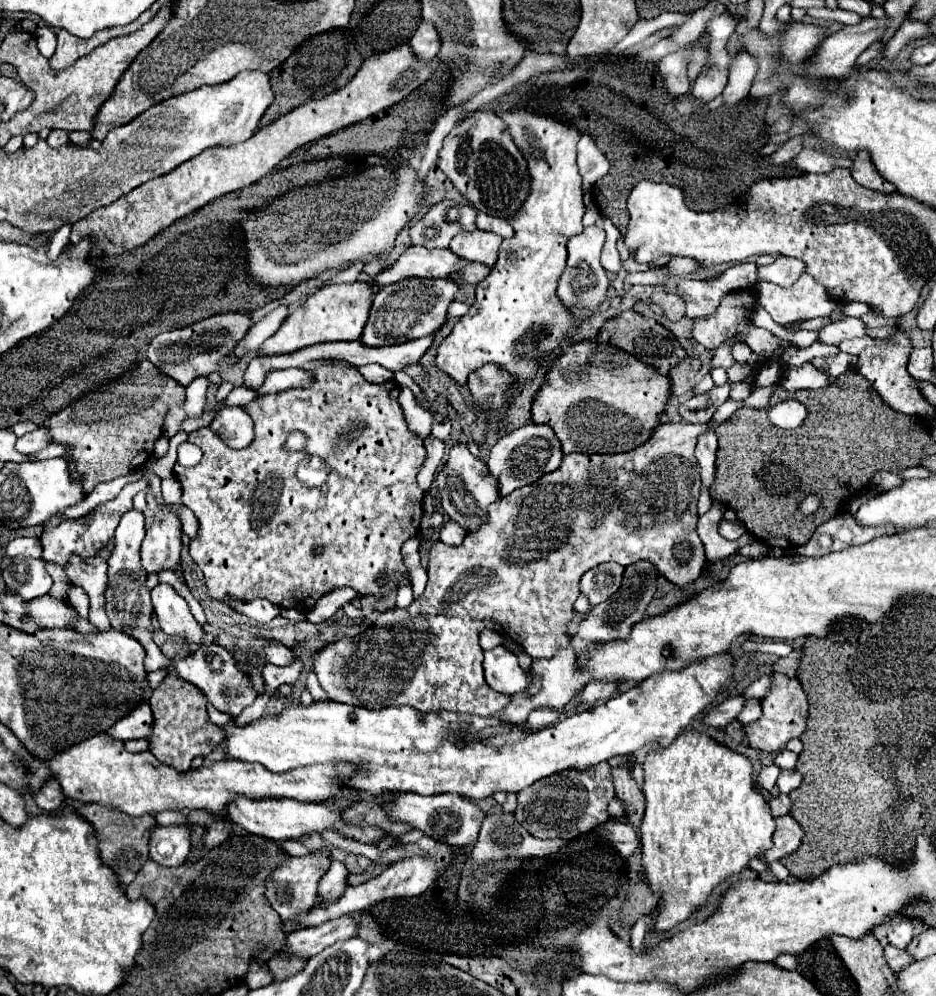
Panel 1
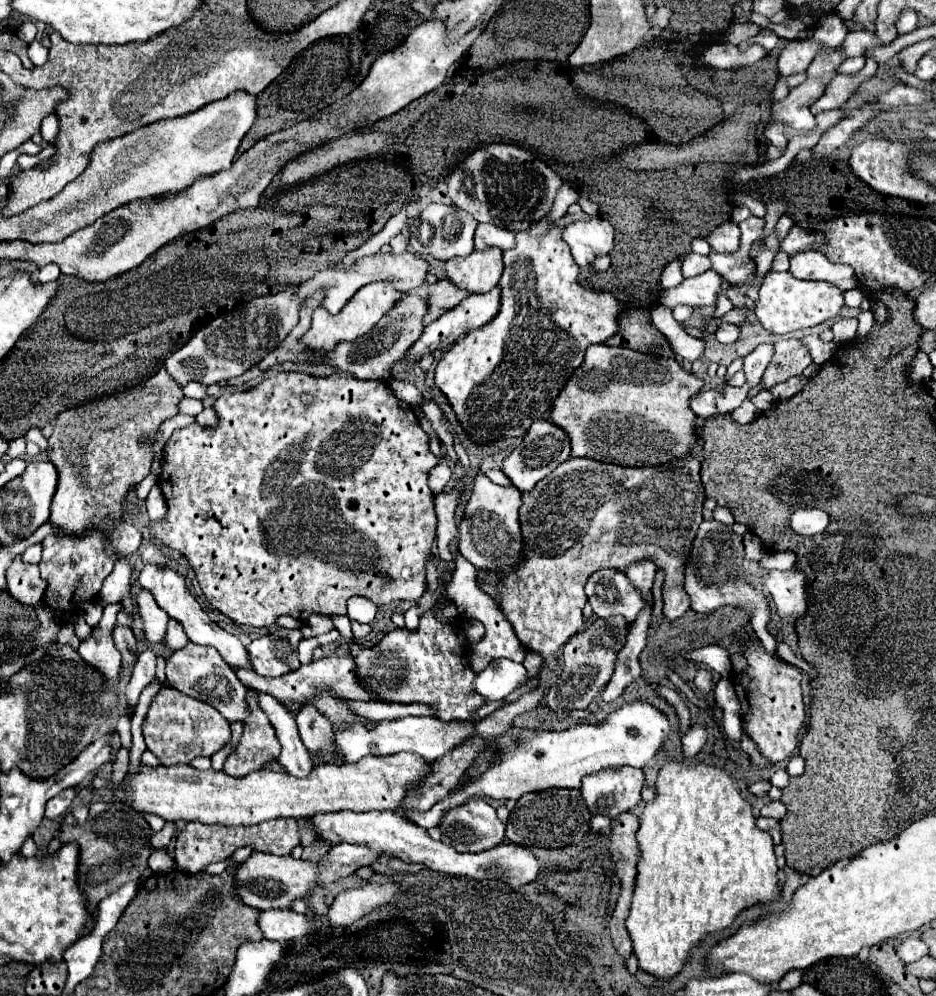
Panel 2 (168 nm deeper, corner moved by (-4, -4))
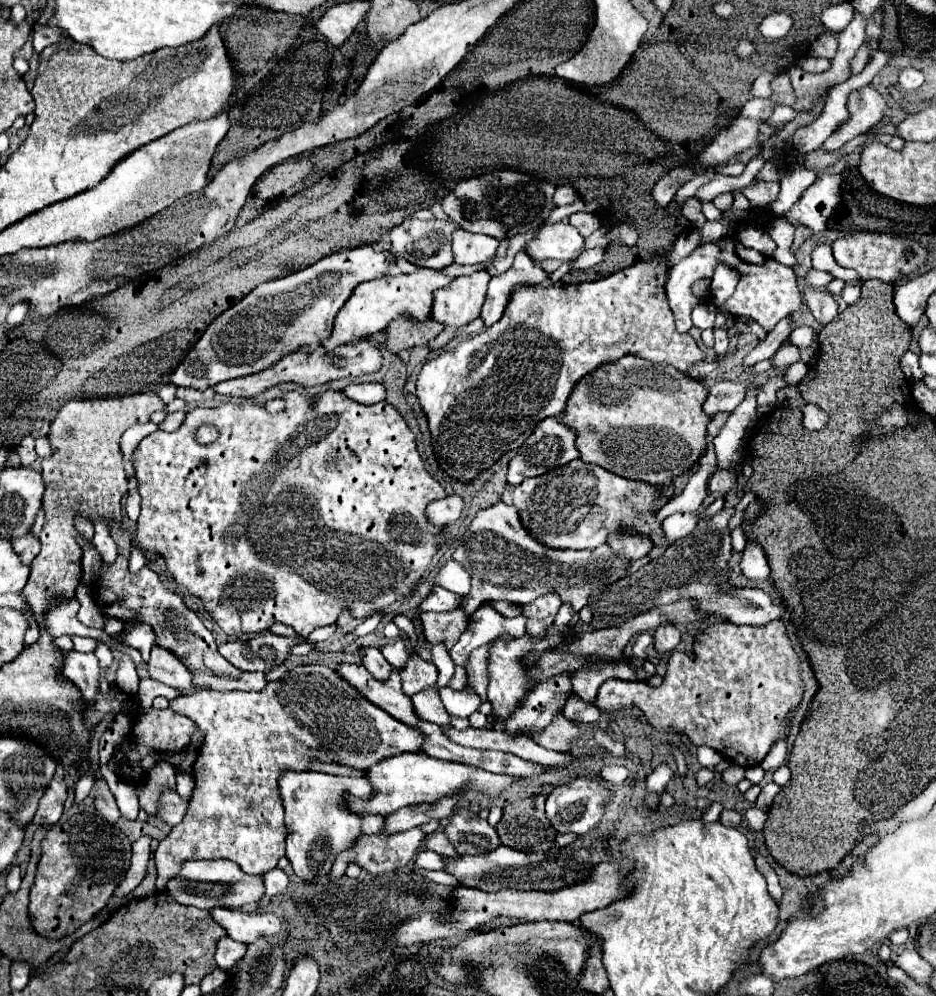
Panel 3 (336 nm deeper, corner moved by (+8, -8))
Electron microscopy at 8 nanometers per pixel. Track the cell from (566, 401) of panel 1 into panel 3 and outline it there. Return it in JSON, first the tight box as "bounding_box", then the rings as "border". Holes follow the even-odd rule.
{"bounding_box":[562,356,712,486],"border":[[[624,356],[622,360],[606,364],[606,368],[598,368],[598,372],[592,372],[578,382],[568,400],[562,422],[572,424],[578,432],[580,460],[602,466],[622,478],[658,486],[688,472],[704,456],[708,446],[708,424],[712,422],[712,416],[708,416],[702,408],[706,398],[708,388],[704,388],[700,380],[682,376],[682,372],[670,366],[650,364],[648,360],[638,360],[638,356]]]}

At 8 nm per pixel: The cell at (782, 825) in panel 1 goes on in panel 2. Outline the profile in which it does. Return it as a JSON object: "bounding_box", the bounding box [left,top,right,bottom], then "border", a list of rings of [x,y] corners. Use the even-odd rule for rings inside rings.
{"bounding_box":[758,816,782,844],"border":[[[760,816],[760,818],[758,818],[758,826],[760,826],[764,832],[768,832],[776,844],[782,842],[782,828],[780,828],[780,822],[778,822],[778,820],[762,818],[762,816]]]}

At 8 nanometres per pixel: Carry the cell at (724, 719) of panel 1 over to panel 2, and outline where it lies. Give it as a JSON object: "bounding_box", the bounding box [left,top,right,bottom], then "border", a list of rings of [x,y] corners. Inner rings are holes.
{"bounding_box":[682,724,708,758],"border":[[[692,724],[690,730],[686,732],[686,736],[682,738],[682,750],[688,758],[694,758],[698,754],[698,750],[706,744],[708,740],[708,728],[706,724]]]}

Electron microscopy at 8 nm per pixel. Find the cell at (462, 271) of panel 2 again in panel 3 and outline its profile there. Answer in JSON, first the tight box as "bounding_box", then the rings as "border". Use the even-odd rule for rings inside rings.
{"bounding_box":[432,270,490,328],"border":[[[486,270],[454,278],[446,288],[436,292],[432,318],[446,328],[462,328],[470,324],[480,316],[488,282],[490,274]]]}

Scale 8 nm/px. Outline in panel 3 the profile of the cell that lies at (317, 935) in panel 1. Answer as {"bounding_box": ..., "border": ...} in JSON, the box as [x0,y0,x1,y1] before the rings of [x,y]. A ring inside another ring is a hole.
{"bounding_box":[214,936,246,970],"border":[[[224,936],[216,942],[216,954],[214,956],[216,956],[216,964],[222,970],[230,970],[244,954],[246,954],[246,944],[242,944],[242,942],[230,940],[228,936]]]}

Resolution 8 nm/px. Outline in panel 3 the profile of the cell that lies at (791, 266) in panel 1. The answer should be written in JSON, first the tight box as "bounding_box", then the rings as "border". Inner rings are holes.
{"bounding_box":[808,268,832,288],"border":[[[812,268],[808,270],[808,284],[812,288],[824,288],[828,282],[832,280],[832,276],[828,272],[818,272],[818,270]]]}

